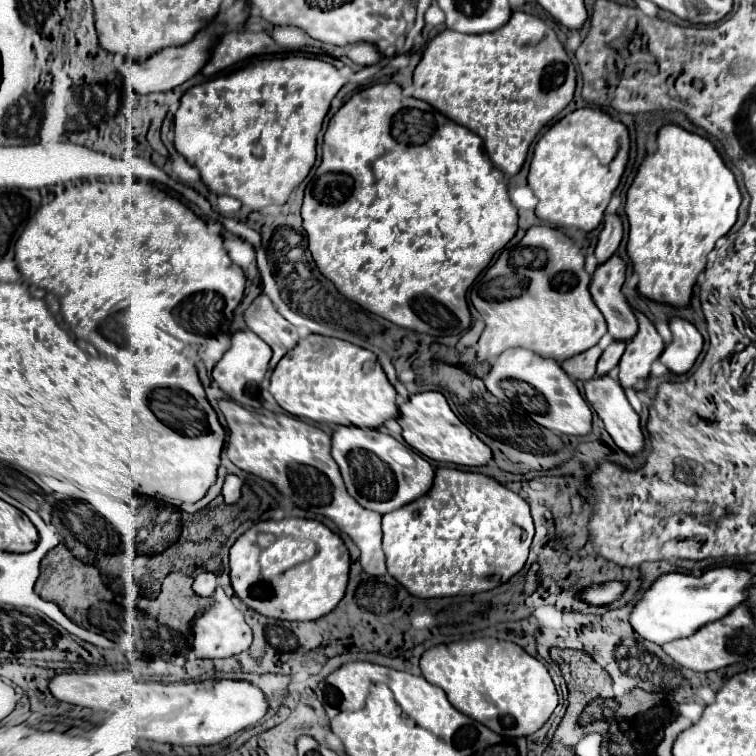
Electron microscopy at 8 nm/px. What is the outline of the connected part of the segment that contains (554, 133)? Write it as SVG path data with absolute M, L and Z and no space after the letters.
M579 108L563 116L535 144L529 166L529 186L539 200L535 214L553 226L595 230L625 172L629 144L627 126L599 108Z

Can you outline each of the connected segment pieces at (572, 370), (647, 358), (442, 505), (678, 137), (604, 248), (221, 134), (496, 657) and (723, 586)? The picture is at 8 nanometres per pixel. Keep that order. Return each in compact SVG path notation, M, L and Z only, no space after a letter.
M597 344L595 348L589 348L587 352L581 352L579 356L573 356L571 360L565 360L561 366L573 380L593 380L597 370L597 360L603 354L603 346Z
M635 312L635 314L639 320L639 332L635 340L627 344L623 360L619 362L619 382L625 390L627 388L635 390L647 382L653 362L661 356L665 348L659 332L647 320L647 316L641 312Z
M439 468L431 490L383 516L389 574L417 598L479 594L515 576L533 540L529 504L495 478Z
M663 126L657 142L657 152L643 160L627 192L627 256L639 276L641 296L657 304L685 308L691 302L697 276L705 270L709 252L737 220L741 192L733 172L703 136L679 126Z
M607 214L605 216L605 228L599 234L599 242L595 246L595 258L597 258L597 266L607 262L613 252L617 250L619 242L623 236L623 224L621 218L617 214Z
M292 54L285 58L251 60L183 94L175 114L175 148L201 172L201 180L213 194L233 196L251 210L261 210L269 204L285 204L315 162L317 134L331 100L345 82L347 78L343 78L333 64L315 56Z
M477 638L433 646L421 656L421 674L427 682L439 686L461 714L481 722L503 738L521 738L537 732L557 706L557 690L547 668L537 658L529 656L521 646L507 640Z
M731 566L705 570L699 578L679 572L663 574L635 604L631 612L631 626L639 636L655 644L667 644L677 638L687 638L695 634L699 628L725 618L735 606L743 604L749 598L749 588L753 584L755 578L749 570Z

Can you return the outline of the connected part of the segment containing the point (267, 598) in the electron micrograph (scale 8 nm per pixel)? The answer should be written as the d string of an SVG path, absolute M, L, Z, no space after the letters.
M283 518L279 522L275 520L265 520L265 522L259 522L255 526L251 526L245 534L241 534L237 538L237 542L231 546L231 552L229 552L229 566L231 566L231 586L235 590L235 594L249 606L253 608L255 612L267 616L267 618L277 618L277 620L317 620L321 616L325 616L327 612L331 612L339 600L343 598L345 594L345 588L347 588L347 580L349 580L349 552L343 544L343 540L331 532L325 524L317 522L317 520L307 520L307 518Z

